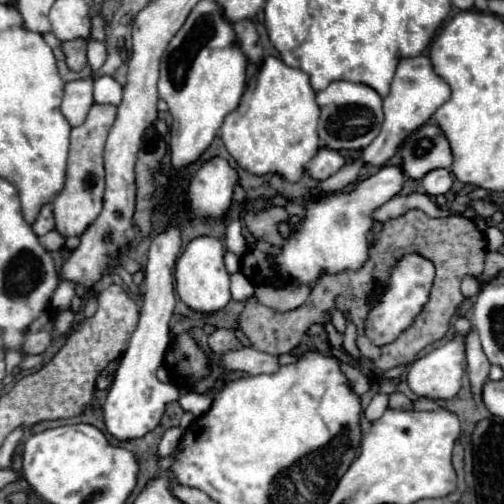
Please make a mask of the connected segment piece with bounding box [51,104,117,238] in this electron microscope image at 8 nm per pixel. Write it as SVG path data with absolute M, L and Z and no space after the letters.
M95 104L87 120L81 126L71 130L71 152L67 160L67 178L63 190L51 202L55 214L55 230L61 232L65 238L81 236L85 228L99 216L103 204L103 188L105 188L105 174L103 174L103 146L111 124L117 118L117 108L111 104Z

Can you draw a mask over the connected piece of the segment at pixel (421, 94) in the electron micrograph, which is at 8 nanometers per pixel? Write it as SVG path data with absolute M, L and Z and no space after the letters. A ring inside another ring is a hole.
M415 56L415 58L405 58L399 62L393 84L391 84L391 92L389 96L383 100L383 110L385 110L385 122L381 126L379 136L363 150L363 154L359 156L359 164L373 164L373 166L383 166L399 148L399 144L419 126L423 126L431 114L449 100L451 90L449 86L433 72L433 66L429 62L427 56Z

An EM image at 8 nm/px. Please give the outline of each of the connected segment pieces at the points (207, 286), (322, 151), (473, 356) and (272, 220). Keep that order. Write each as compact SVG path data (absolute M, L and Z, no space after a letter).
M199 236L187 244L183 254L177 258L175 266L175 286L179 298L197 312L217 312L227 306L231 300L229 294L229 274L223 266L223 254L225 248L217 238L211 236Z
M323 146L319 148L317 156L307 164L307 174L315 180L327 180L343 166L345 166L345 158L337 150L329 150L327 146Z
M471 328L465 336L465 352L467 352L467 372L471 378L471 390L475 396L479 396L483 384L487 382L487 374L489 374L491 364L481 350L479 334L475 328Z
M265 206L259 212L253 212L253 210L245 212L243 222L249 228L249 232L255 234L257 238L267 240L269 244L281 244L283 238L277 232L277 226L279 226L279 222L283 222L287 218L289 216L287 216L285 208L281 208L281 206Z

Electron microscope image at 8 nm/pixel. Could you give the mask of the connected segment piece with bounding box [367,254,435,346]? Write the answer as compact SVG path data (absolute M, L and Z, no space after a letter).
M417 254L403 256L395 264L395 268L391 272L391 278L389 278L389 286L385 290L385 296L369 312L369 318L367 318L367 336L371 338L373 344L381 346L381 344L393 342L415 320L415 316L421 312L423 304L429 298L433 276L435 276L433 264L429 260L417 256Z

